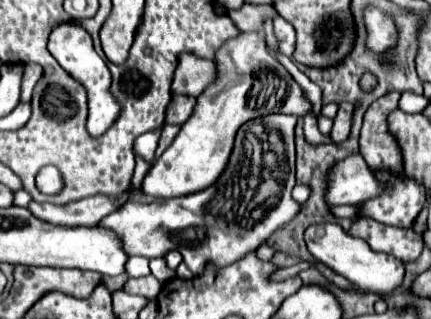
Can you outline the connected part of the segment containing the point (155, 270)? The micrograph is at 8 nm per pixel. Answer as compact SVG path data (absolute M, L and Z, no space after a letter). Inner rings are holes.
M163 257L150 260L149 267L151 274L153 274L161 284L169 282L176 277L176 272L168 268Z

